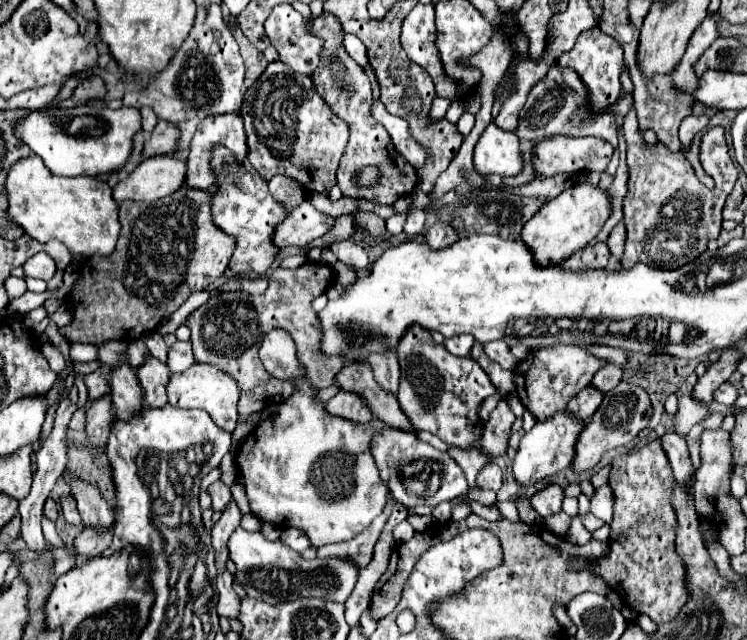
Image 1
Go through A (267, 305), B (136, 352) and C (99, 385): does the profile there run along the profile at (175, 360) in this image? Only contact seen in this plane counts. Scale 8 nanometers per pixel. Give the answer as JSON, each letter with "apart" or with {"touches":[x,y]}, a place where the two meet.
{"A":{"touches":[192,350]},"B":"apart","C":"apart"}

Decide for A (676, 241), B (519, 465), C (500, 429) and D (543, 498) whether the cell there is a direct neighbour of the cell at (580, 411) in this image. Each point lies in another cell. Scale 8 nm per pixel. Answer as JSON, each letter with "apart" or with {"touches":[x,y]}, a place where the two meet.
{"A":"apart","B":{"touches":[574,416]},"C":"apart","D":"apart"}

